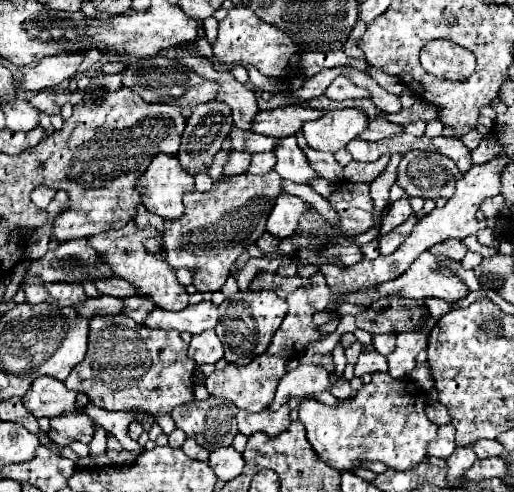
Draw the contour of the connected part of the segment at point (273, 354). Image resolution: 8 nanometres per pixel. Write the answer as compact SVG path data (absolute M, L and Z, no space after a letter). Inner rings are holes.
M321 273L313 275L311 279L313 279L313 287L309 287L309 291L297 289L287 297L289 313L283 319L279 331L275 333L269 351L265 351L263 355L259 355L253 363L249 363L245 367L227 365L225 369L211 373L205 379L205 389L211 395L225 397L225 399L233 401L239 409L245 409L249 413L259 413L259 411L263 411L263 409L269 407L269 403L275 397L275 387L277 387L279 379L285 375L285 363L289 359L293 359L293 357L299 357L309 343L323 339L323 335L319 335L319 331L315 329L313 313L323 311L327 307L329 299L333 299L333 295L331 295L331 291L329 291L329 287L327 287L327 283L325 283L325 279L323 279Z

